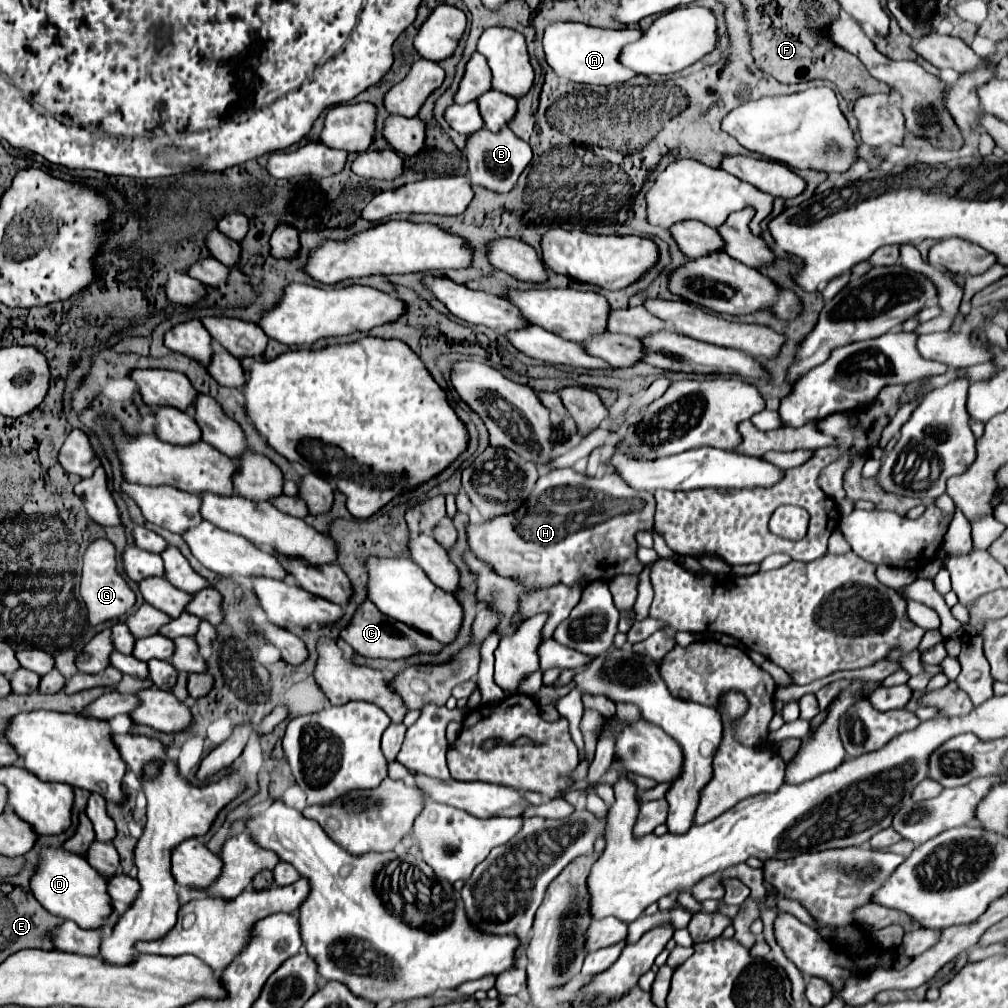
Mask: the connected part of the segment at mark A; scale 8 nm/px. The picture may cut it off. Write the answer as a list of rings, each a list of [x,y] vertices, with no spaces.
[[[554,23],[544,33],[544,53],[548,65],[556,71],[558,77],[570,79],[584,85],[621,85],[636,77],[638,73],[624,67],[618,57],[628,43],[634,43],[642,37],[640,29],[602,29],[590,27],[584,23]]]

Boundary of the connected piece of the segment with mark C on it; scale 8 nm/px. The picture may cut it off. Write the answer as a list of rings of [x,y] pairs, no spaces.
[[[364,601],[352,623],[340,633],[340,637],[360,655],[374,657],[374,659],[408,659],[412,655],[438,655],[442,651],[442,645],[436,639],[430,639],[428,635],[408,627],[406,623],[400,623],[384,613],[378,611],[378,607],[372,601]]]

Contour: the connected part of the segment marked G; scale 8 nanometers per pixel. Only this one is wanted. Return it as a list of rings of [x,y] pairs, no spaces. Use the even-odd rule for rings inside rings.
[[[98,539],[88,547],[88,551],[84,555],[80,595],[82,595],[82,599],[84,599],[86,607],[88,607],[88,621],[90,621],[92,627],[96,627],[96,625],[100,625],[100,623],[104,623],[108,619],[116,619],[116,617],[124,615],[136,603],[134,591],[128,587],[124,577],[118,573],[116,547],[110,541]]]

